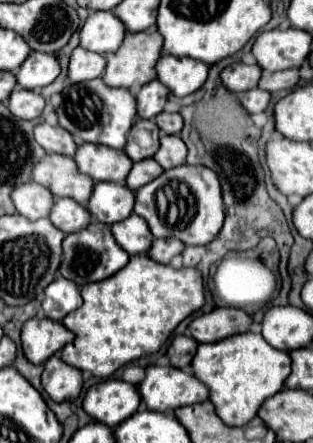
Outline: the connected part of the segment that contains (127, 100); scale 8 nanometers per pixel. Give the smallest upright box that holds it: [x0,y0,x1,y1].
[56,77,138,149]

